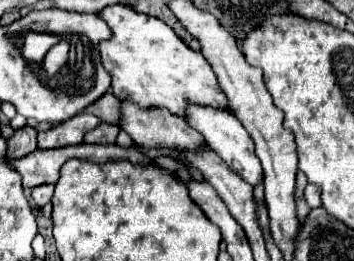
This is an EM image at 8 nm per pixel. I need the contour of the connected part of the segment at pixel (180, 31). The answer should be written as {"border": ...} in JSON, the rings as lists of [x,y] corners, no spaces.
{"border":[[[174,21],[174,31],[176,31],[176,35],[190,47],[190,49],[194,49],[194,51],[200,51],[200,43],[198,43],[198,39],[194,39],[184,27],[182,27],[182,23],[180,21]]]}

